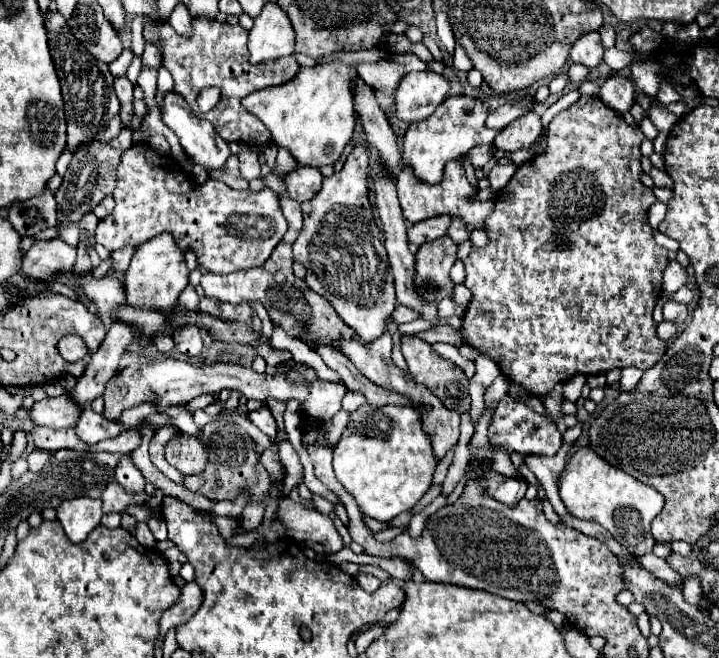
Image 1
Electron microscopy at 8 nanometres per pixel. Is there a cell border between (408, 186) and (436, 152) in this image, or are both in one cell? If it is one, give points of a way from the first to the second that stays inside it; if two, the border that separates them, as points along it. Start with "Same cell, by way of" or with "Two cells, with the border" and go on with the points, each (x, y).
Two cells, with the border (402, 167), (409, 168), (417, 180), (423, 181), (428, 185), (437, 185), (440, 184), (440, 181), (443, 181), (445, 166), (450, 161), (463, 160)

